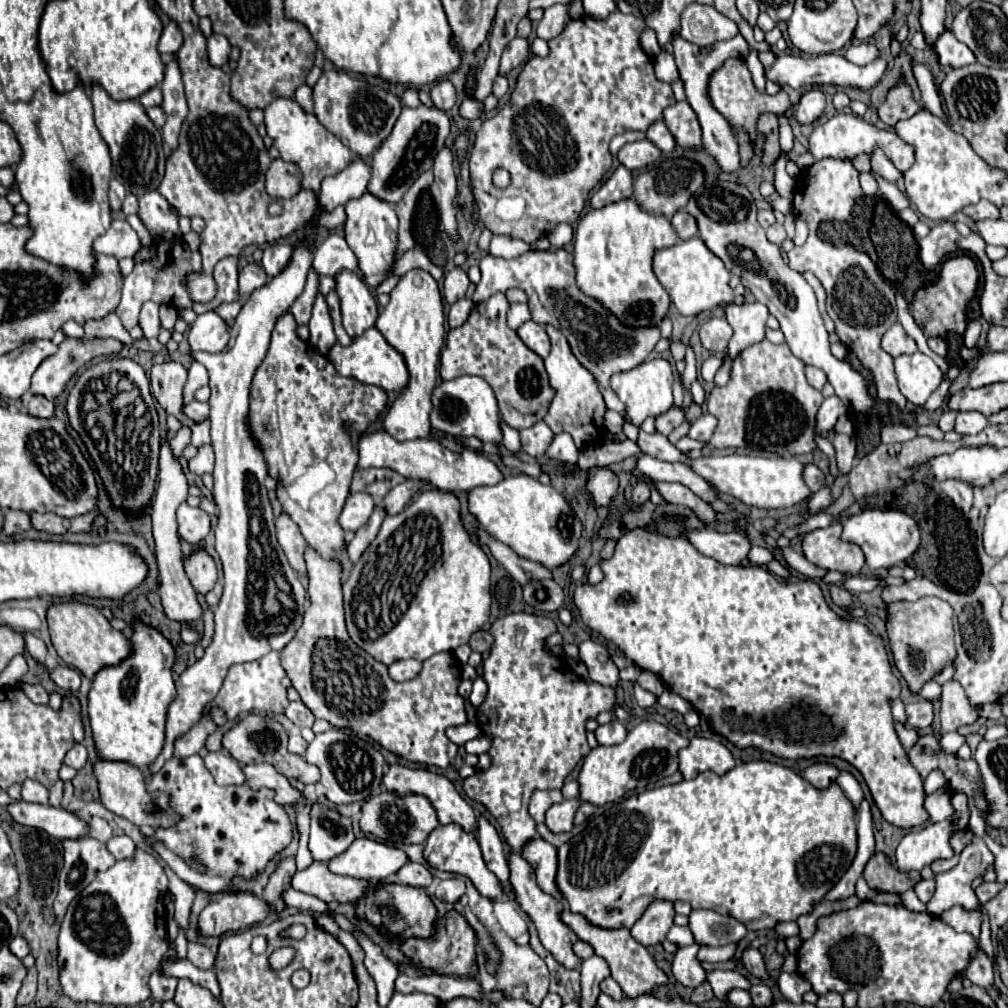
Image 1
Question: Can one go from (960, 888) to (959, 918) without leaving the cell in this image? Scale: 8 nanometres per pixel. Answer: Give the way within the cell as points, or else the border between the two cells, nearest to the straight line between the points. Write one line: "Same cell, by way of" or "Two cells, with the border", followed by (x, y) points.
Two cells, with the border (940, 916), (943, 911), (954, 907), (979, 910), (982, 921), (979, 938), (977, 939)

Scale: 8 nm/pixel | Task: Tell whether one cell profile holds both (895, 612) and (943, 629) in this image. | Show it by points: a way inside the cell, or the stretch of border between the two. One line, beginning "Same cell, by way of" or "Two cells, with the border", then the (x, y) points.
Same cell, by way of (919, 623)

